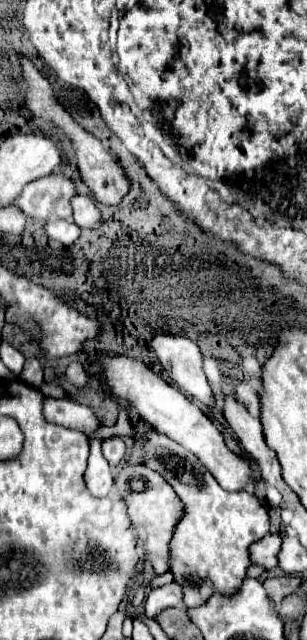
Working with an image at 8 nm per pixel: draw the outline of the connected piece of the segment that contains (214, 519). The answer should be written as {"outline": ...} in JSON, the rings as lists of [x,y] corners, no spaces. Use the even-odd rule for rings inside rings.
{"outline":[[[150,432],[144,450],[146,466],[162,474],[184,502],[184,514],[170,542],[172,574],[184,586],[184,604],[194,608],[206,604],[214,594],[234,596],[252,566],[250,544],[268,534],[270,520],[266,508],[254,494],[222,490],[194,454],[164,434]]]}

